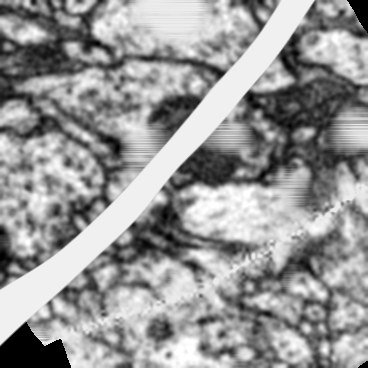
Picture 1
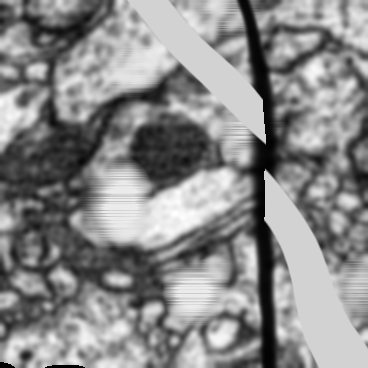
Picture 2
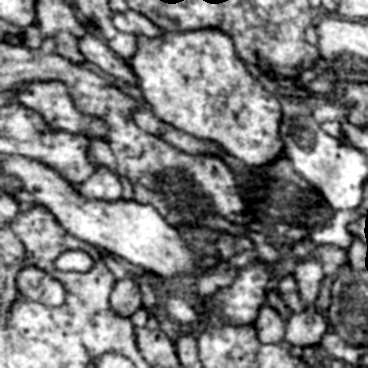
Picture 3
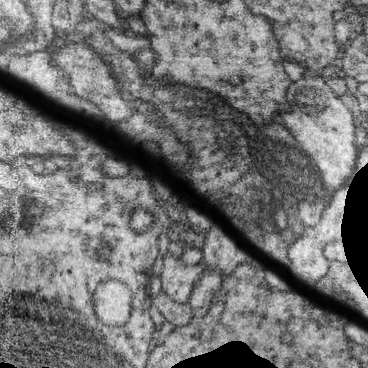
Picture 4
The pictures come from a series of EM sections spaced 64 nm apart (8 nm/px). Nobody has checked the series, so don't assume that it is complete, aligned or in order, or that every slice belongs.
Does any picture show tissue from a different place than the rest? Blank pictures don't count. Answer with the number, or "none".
none

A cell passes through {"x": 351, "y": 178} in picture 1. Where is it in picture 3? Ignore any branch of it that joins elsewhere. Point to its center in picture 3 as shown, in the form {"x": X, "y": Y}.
{"x": 274, "y": 299}

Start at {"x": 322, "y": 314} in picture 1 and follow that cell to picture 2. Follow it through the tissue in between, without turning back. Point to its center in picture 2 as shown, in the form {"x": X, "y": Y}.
{"x": 155, "y": 337}

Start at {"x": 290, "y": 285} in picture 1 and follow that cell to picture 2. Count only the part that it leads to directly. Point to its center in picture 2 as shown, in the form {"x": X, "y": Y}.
{"x": 152, "y": 309}

